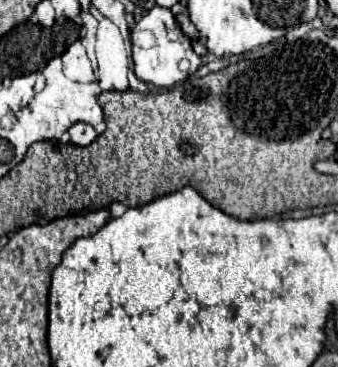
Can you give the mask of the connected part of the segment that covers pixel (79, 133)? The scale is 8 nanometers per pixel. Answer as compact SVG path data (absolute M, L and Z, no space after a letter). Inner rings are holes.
M77 122L75 126L69 128L69 134L71 134L71 142L77 144L77 146L89 146L95 138L97 138L97 132L93 126L87 126L83 122Z

